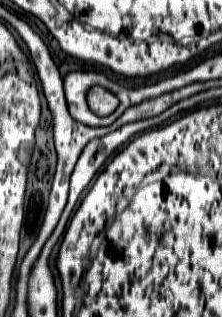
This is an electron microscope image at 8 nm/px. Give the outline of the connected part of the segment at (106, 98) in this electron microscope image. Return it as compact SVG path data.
M92 88L92 92L88 92L88 106L98 116L108 116L118 108L118 98L104 88Z

